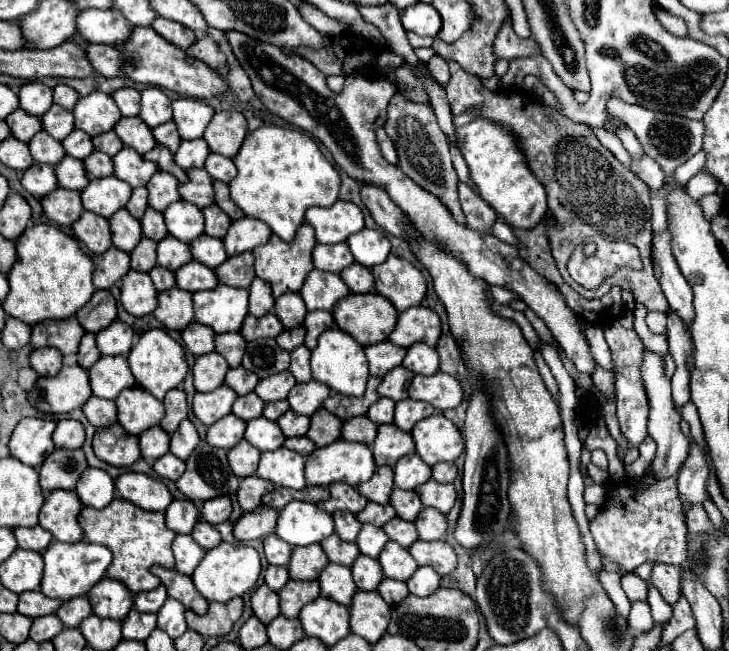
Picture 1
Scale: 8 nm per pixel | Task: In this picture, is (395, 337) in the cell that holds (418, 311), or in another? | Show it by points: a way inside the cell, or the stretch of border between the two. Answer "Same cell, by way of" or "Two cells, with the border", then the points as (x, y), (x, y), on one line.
Same cell, by way of (406, 323)

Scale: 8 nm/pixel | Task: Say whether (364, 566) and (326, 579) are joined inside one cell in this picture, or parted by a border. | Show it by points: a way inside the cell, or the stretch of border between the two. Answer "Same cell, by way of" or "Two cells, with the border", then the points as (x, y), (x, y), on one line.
Two cells, with the border (350, 567), (352, 571), (352, 578), (354, 579), (355, 585), (357, 586), (357, 590)

